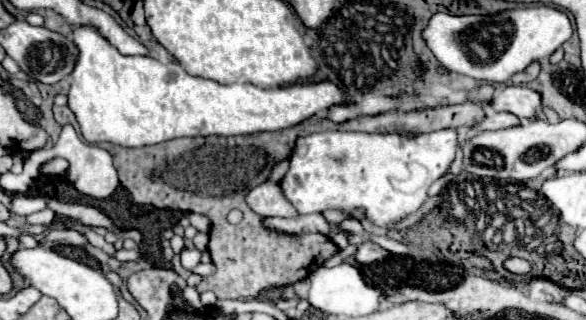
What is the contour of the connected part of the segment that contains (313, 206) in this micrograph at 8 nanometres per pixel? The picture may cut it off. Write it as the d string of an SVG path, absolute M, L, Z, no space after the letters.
M455 129L415 137L349 131L311 133L297 139L281 189L299 213L317 213L331 207L347 213L363 209L375 225L389 227L427 201L427 189L447 171L457 145Z

